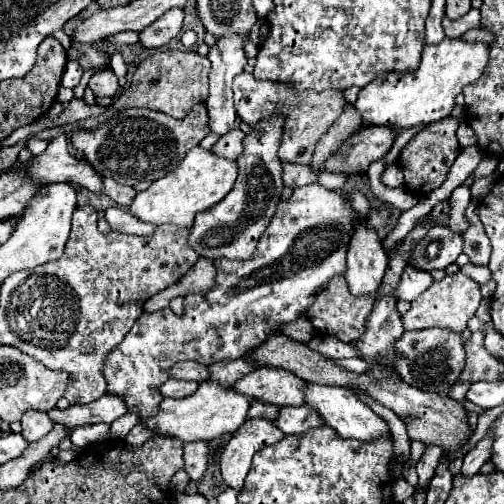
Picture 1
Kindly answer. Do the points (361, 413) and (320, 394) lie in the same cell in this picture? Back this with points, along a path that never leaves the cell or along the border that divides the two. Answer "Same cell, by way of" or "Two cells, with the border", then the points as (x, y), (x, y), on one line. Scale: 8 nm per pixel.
Same cell, by way of (341, 402)

